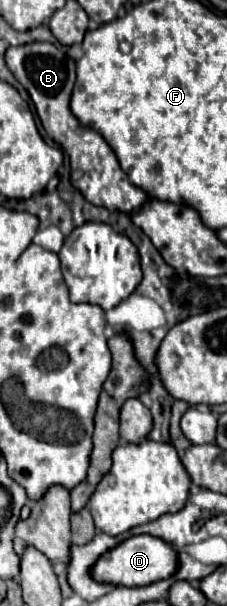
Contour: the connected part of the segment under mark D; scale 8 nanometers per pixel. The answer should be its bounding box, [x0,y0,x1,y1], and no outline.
[90,535,176,587]

